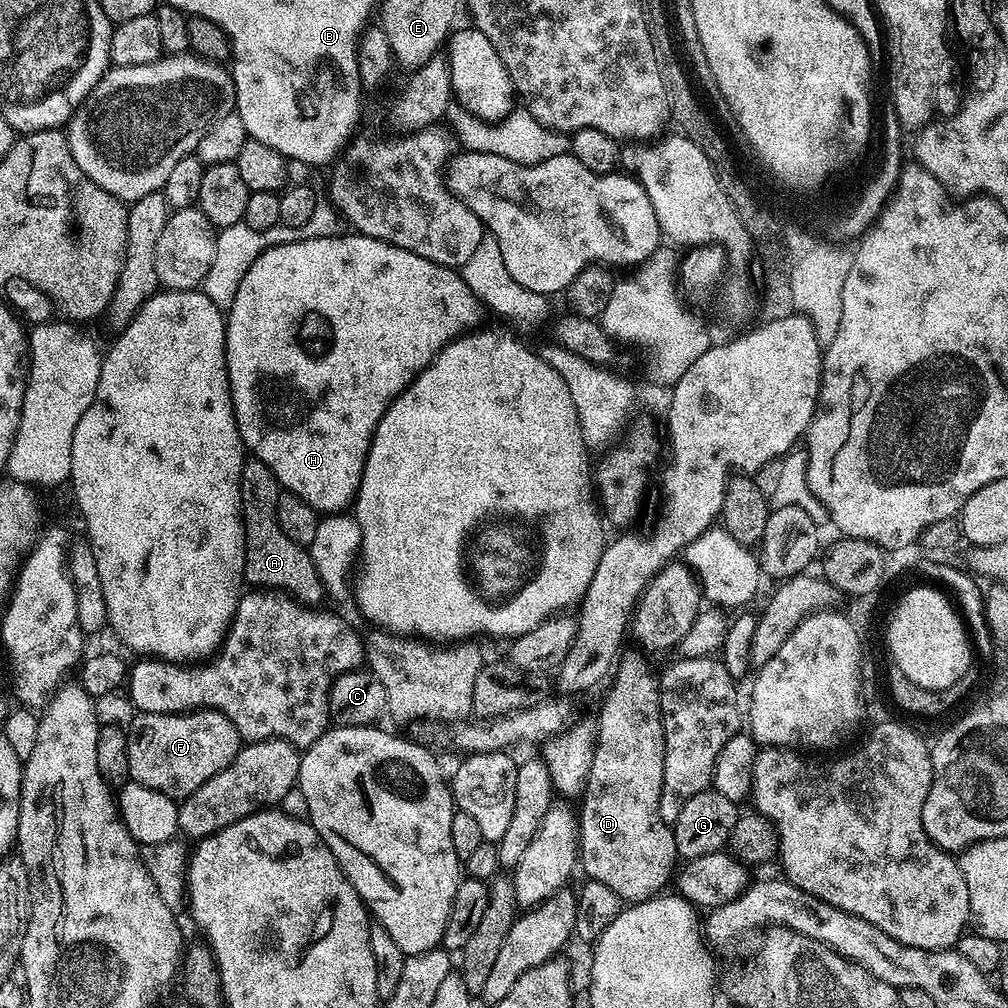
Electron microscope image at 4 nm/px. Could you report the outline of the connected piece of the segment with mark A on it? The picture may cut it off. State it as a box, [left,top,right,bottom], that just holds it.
[240,458,325,606]

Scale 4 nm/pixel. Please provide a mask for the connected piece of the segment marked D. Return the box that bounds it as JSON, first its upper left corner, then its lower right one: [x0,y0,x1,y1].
[579,672,678,905]

